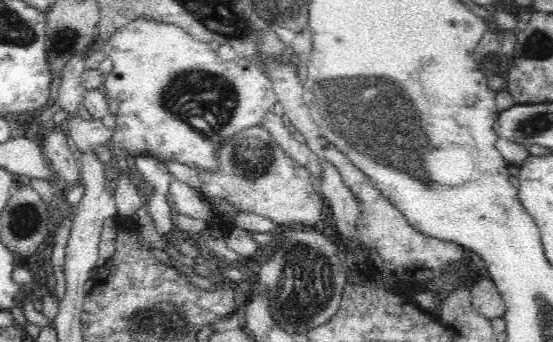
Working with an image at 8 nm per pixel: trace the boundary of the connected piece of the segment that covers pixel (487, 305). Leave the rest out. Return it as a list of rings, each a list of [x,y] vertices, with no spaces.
[[[490,276],[474,283],[470,295],[474,309],[487,319],[503,318],[505,315],[505,302]]]

